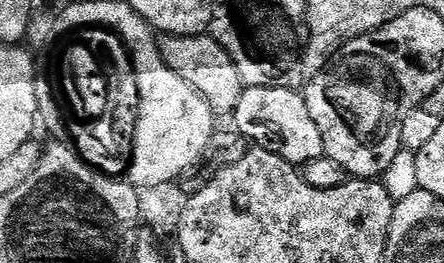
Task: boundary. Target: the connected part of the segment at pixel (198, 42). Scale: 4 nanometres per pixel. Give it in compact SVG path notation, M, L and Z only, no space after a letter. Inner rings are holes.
M163 34L158 37L158 41L161 58L165 58L169 70L185 78L185 82L189 82L189 86L193 86L193 90L197 90L197 94L205 98L212 112L234 113L245 85L231 55L211 35L169 36Z

